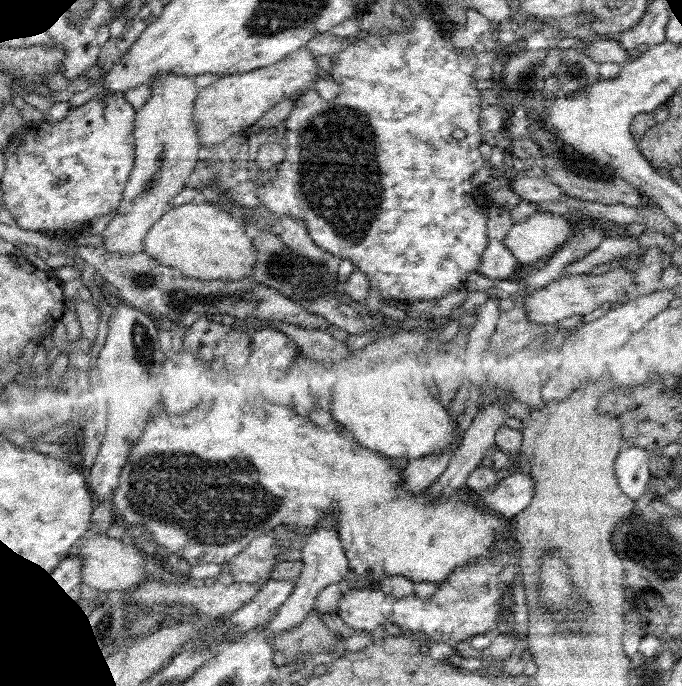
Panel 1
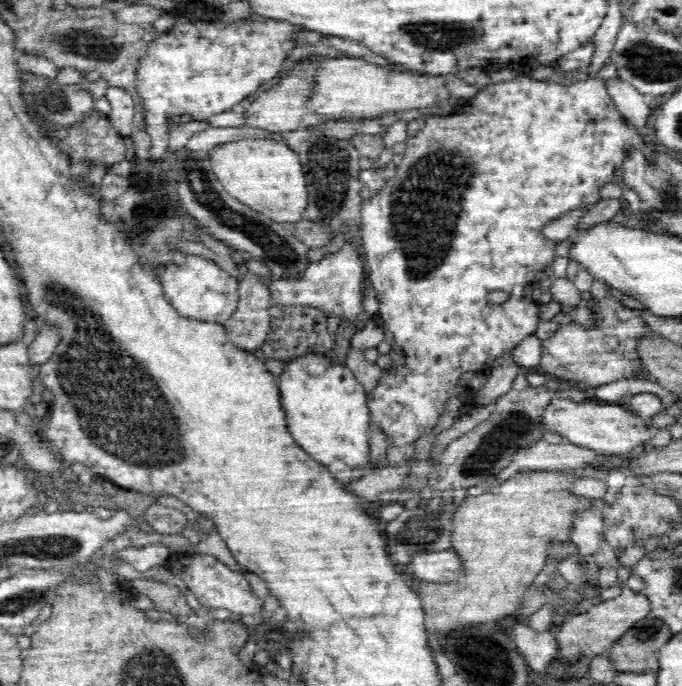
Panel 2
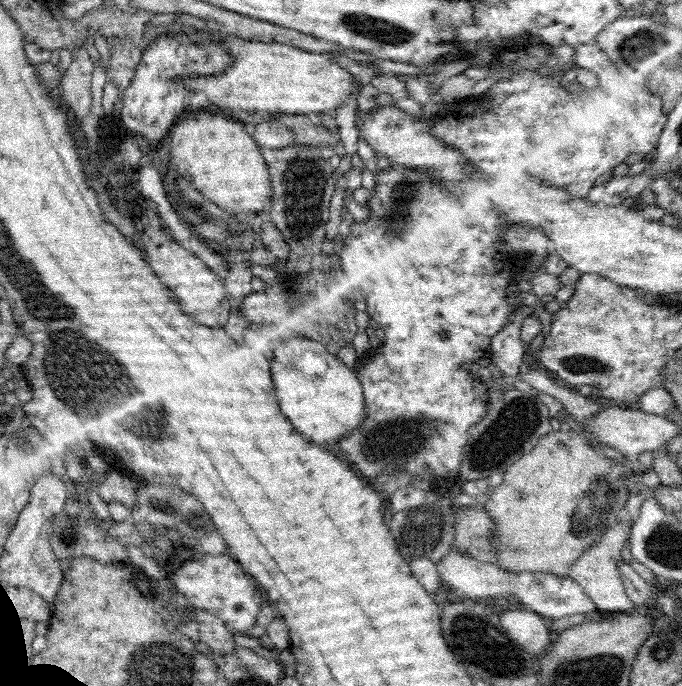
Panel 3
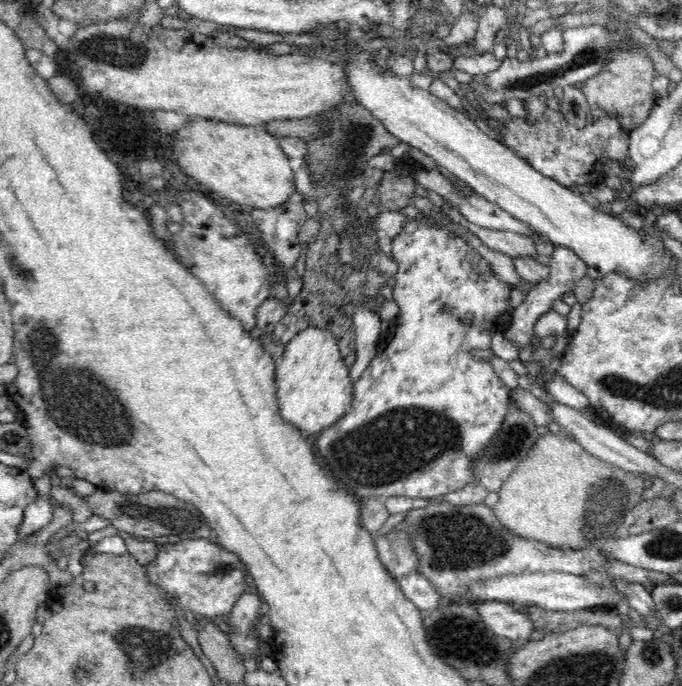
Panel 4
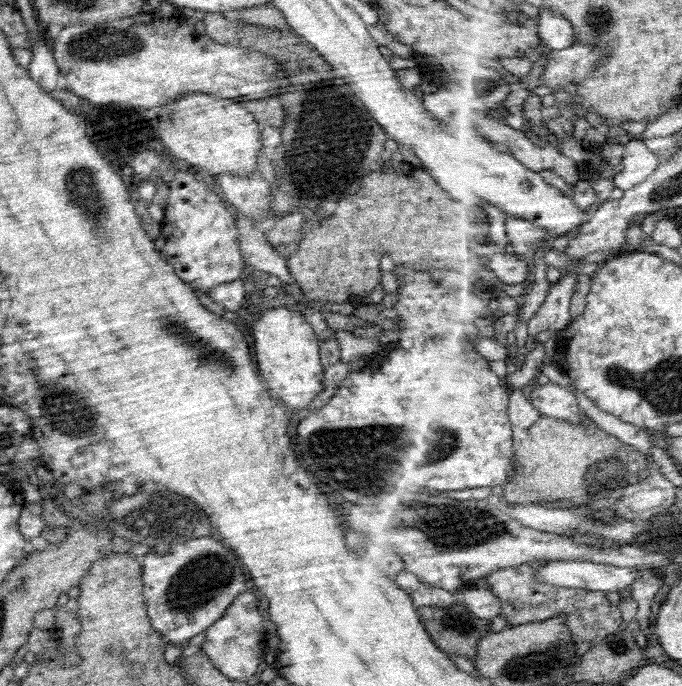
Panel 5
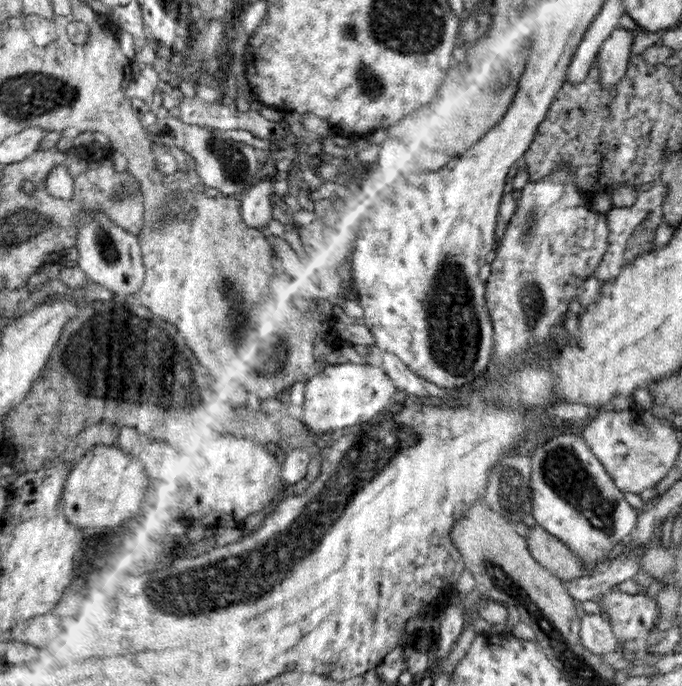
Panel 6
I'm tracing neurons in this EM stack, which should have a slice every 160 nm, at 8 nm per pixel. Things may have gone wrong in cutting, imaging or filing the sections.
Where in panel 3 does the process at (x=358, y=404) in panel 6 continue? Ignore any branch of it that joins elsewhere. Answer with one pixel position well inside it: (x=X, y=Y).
(x=317, y=392)

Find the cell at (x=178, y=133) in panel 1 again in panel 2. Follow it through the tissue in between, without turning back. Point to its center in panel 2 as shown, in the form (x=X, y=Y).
(x=283, y=109)

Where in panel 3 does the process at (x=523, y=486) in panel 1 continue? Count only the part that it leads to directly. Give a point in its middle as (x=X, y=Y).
(x=553, y=597)

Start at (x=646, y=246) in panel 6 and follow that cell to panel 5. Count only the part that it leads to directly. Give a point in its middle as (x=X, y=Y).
(x=454, y=630)

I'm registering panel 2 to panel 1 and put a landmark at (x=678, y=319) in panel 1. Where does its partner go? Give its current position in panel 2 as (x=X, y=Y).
(x=644, y=488)

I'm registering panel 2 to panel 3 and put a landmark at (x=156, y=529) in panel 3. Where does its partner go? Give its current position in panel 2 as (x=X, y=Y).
(x=146, y=535)

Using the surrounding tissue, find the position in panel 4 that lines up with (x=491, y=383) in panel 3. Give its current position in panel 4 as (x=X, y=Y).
(x=495, y=385)

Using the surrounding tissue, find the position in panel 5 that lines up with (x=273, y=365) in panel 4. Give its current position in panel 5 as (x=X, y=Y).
(x=254, y=348)

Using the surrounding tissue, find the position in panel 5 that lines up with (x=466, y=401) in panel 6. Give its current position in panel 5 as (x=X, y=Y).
(x=266, y=461)

